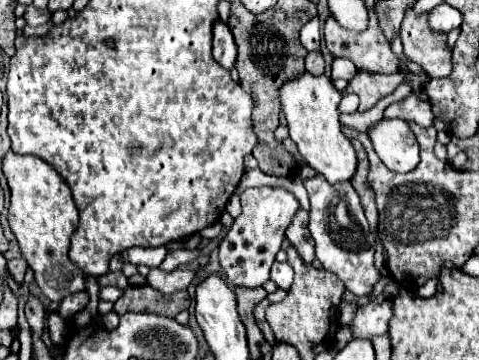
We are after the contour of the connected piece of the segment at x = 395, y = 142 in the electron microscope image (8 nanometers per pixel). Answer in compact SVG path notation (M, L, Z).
M381 119L369 129L379 159L397 173L409 173L418 165L420 148L403 119Z

